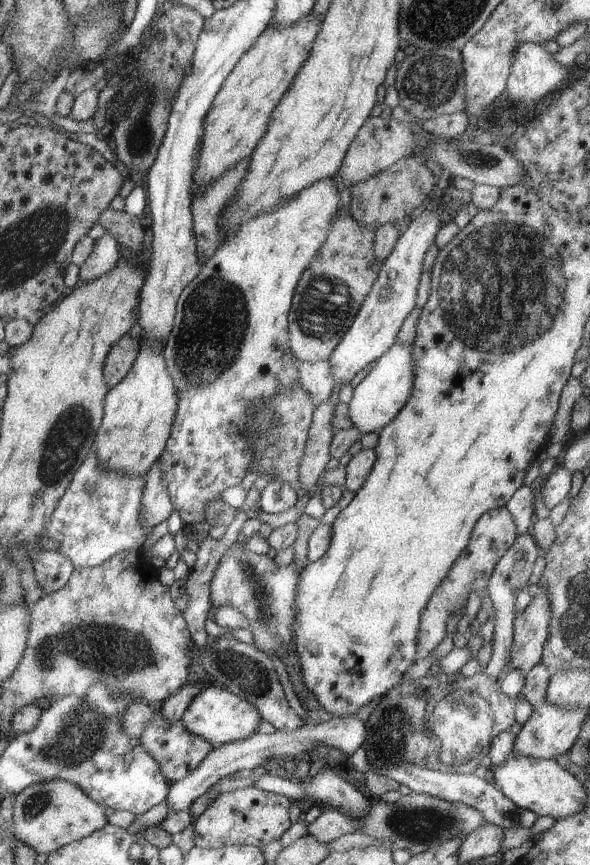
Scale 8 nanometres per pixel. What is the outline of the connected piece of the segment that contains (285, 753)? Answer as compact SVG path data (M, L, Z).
M342 716L333 718L324 723L306 723L294 732L280 732L276 730L274 734L254 733L252 736L244 738L234 743L216 747L204 762L200 762L199 768L190 772L188 776L180 781L170 784L166 802L170 804L171 812L189 810L194 800L203 796L212 786L226 776L233 776L235 772L241 770L253 770L264 762L281 757L288 762L304 758L306 754L312 752L318 746L328 746L340 750L348 758L364 745L366 740L366 724L357 716Z

